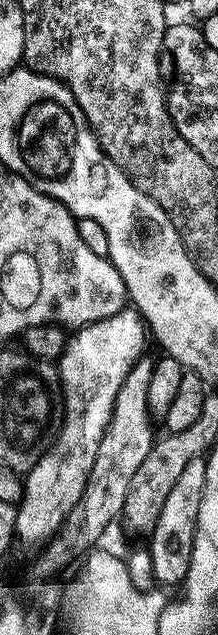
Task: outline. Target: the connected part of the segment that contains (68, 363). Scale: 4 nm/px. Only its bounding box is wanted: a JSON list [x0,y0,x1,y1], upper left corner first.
[16,307,148,542]

